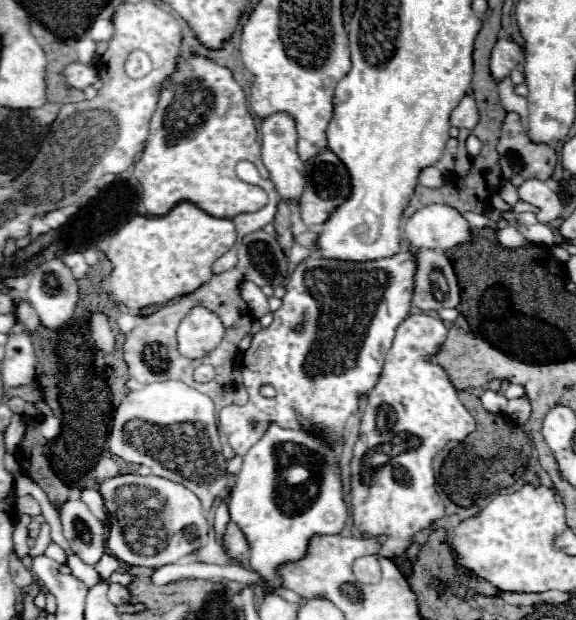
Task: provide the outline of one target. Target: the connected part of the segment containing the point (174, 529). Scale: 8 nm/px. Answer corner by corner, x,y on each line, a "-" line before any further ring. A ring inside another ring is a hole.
126,474
108,478
100,486
100,494
104,498
108,520
110,520
110,534
106,540
106,546
112,556
122,560
126,566
144,566
144,568
160,568
164,564
178,562
180,558
192,554
202,546
202,540
208,536
208,520
202,512
200,500
194,492
190,492
186,486
160,478
160,476
138,476
138,474

